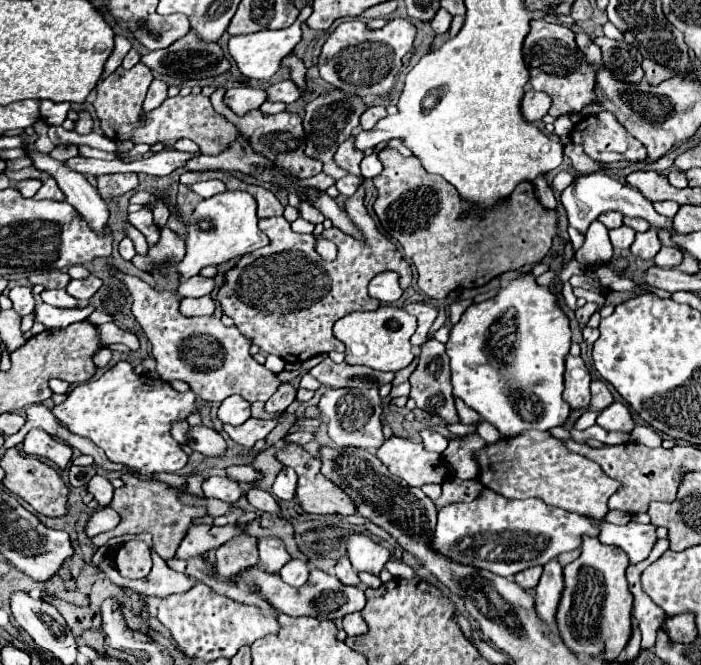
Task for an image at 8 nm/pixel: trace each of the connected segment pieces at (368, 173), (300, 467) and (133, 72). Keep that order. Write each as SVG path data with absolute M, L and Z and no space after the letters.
M379 144L371 154L367 154L367 156L363 158L363 162L360 164L360 170L361 176L363 176L364 179L372 179L381 174L383 166L381 166L381 162L379 162L379 150L383 150L383 148L385 148L385 146Z
M285 444L281 450L277 450L275 458L283 464L283 466L291 466L297 472L297 490L295 490L295 498L299 500L299 506L307 512L307 514L341 514L341 516L351 516L357 514L355 502L343 492L339 490L339 486L335 486L329 478L325 478L321 474L321 460L311 456L307 450L303 450L303 446L299 444Z
M141 62L135 64L131 70L119 66L113 74L109 74L97 86L97 98L93 102L97 118L101 122L101 130L111 140L131 140L135 144L155 144L161 142L165 148L173 148L173 144L181 138L189 138L199 144L203 154L219 154L237 137L236 127L217 114L209 102L209 96L203 94L189 94L189 96L173 96L167 98L157 110L143 114L143 98L149 90L154 77Z

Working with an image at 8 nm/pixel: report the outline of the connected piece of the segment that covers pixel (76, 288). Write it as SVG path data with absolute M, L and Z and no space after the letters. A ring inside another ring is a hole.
M91 274L85 280L71 280L67 286L67 292L79 302L87 302L99 288L101 288L101 280Z

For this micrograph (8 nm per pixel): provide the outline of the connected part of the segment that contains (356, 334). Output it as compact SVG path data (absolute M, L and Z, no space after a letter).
M381 306L373 312L353 312L335 324L335 336L345 344L345 362L363 364L373 370L396 372L415 358L409 338L417 330L417 318L397 306Z

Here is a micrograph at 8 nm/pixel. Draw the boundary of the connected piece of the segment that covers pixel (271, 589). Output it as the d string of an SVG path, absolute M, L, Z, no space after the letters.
M251 568L237 576L235 584L259 584L259 594L269 600L279 612L289 616L315 616L315 618L327 618L327 620L341 620L343 616L363 610L365 606L365 590L359 586L347 586L341 584L339 578L323 572L323 570L311 570L309 580L301 588L293 588L281 580L279 574L269 574L259 568Z

